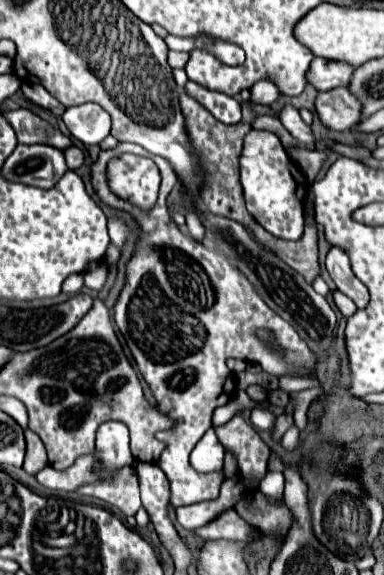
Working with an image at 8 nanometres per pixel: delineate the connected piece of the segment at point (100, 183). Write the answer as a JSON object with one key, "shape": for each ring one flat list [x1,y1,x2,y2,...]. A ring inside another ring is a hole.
{"shape":[[124,142,110,150,100,150,98,160,90,170,90,182,104,204,130,212,140,226,140,240,126,264,126,284,112,308,112,318,132,352,136,368,150,386,152,396,156,396,158,410,176,422,170,430,162,432,162,442,166,448,156,464,166,474,170,482,172,506,178,508,200,500,214,500,224,480,224,472,200,474,192,470,188,458,196,442,212,426,212,412,218,406,224,406,236,392,234,376,228,370,226,360,240,358,257,363,264,372,278,377,297,377,307,370,313,378,317,378,317,358,312,350,308,350,308,344,296,334,296,330,292,330,286,320,266,306,248,278,234,268,224,254,208,250,202,242,180,232,166,206,166,198,176,186,176,174,166,158,152,158,160,168,162,186,159,188,158,202,148,214,132,206,120,206,120,198,108,194,106,164,112,156,122,152,146,156,146,150,138,144],[260,328,272,332,284,353,283,357,270,350,256,336]]}

